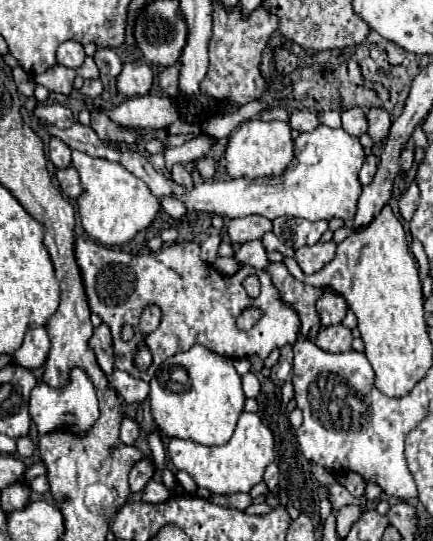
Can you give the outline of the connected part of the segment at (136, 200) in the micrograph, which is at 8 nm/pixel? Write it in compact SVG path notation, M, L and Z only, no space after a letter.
M72 151L72 165L80 173L82 183L82 193L78 195L78 213L82 227L96 243L124 245L154 221L156 213L160 211L160 201L150 193L142 179L134 177L120 163Z

